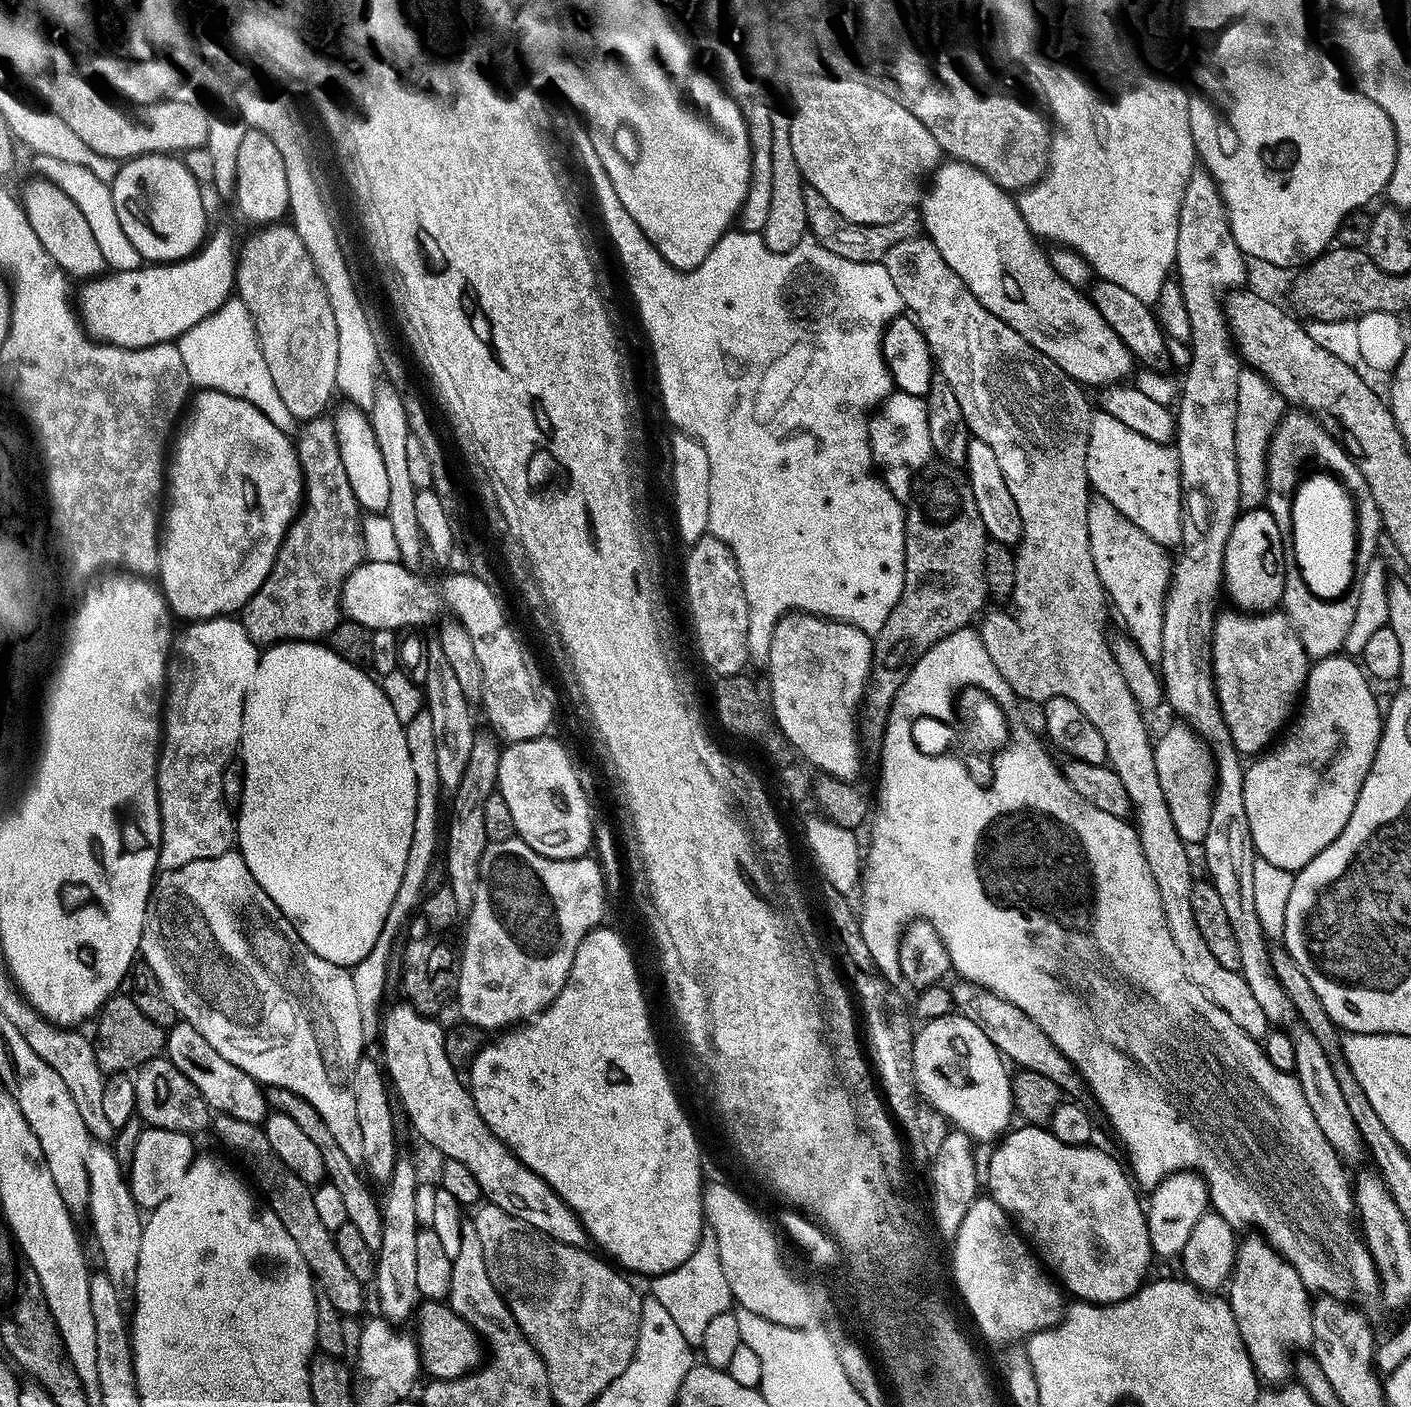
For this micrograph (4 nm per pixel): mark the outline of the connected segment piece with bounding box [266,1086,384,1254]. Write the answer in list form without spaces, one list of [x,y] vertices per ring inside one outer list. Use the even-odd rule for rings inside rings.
[[[272,1086],[267,1089],[266,1100],[275,1111],[294,1118],[294,1122],[298,1122],[298,1130],[302,1130],[302,1134],[306,1134],[306,1138],[310,1138],[310,1142],[314,1142],[314,1146],[319,1148],[327,1179],[338,1188],[338,1192],[342,1196],[343,1205],[346,1206],[348,1222],[353,1223],[358,1228],[363,1241],[376,1254],[382,1246],[384,1213],[378,1200],[376,1202],[375,1198],[372,1197],[372,1192],[368,1189],[369,1181],[362,1175],[357,1161],[349,1158],[342,1150],[342,1146],[338,1146],[338,1141],[334,1139],[334,1134],[330,1134],[330,1126],[322,1118],[320,1111],[305,1096],[299,1096],[297,1092],[291,1092],[285,1088]]]

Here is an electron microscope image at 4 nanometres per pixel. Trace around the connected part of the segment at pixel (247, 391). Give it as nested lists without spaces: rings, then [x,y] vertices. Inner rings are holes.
[[[229,299],[215,315],[208,316],[190,331],[184,332],[178,347],[186,365],[186,374],[195,387],[230,394],[250,402],[283,432],[291,433],[297,427],[298,421],[292,417],[273,384],[252,317],[237,299]]]

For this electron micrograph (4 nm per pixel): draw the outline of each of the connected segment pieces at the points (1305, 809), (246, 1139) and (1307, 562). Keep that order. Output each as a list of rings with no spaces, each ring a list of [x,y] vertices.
[[[1344,654],[1317,659],[1309,667],[1308,678],[1302,689],[1300,713],[1299,708],[1295,713],[1296,721],[1294,716],[1287,725],[1288,733],[1286,728],[1279,737],[1280,745],[1278,740],[1275,747],[1253,759],[1256,761],[1247,765],[1244,774],[1246,818],[1259,859],[1295,874],[1305,868],[1343,830],[1348,815],[1354,810],[1360,785],[1370,770],[1380,741],[1382,708],[1376,705],[1376,696],[1371,686],[1363,667]]]
[[[221,1114],[215,1117],[214,1128],[215,1124],[217,1138],[222,1143],[229,1144],[234,1151],[241,1152],[245,1162],[258,1175],[264,1176],[264,1184],[268,1187],[267,1203],[274,1210],[276,1219],[280,1220],[291,1238],[296,1240],[298,1248],[302,1252],[302,1258],[306,1258],[308,1268],[317,1280],[319,1293],[322,1296],[327,1294],[328,1288],[323,1288],[323,1286],[328,1284],[328,1280],[332,1280],[332,1284],[336,1284],[336,1288],[348,1288],[348,1280],[354,1279],[351,1272],[344,1272],[344,1276],[332,1276],[332,1268],[340,1268],[340,1257],[335,1248],[333,1233],[323,1225],[323,1218],[317,1213],[317,1207],[314,1206],[313,1189],[299,1176],[282,1170],[281,1162],[274,1154],[263,1127],[260,1124],[239,1121],[236,1117]]]
[[[1320,473],[1304,478],[1297,485],[1292,500],[1292,556],[1296,558],[1295,567],[1303,585],[1319,598],[1335,600],[1351,589],[1356,576],[1356,506],[1338,478]]]

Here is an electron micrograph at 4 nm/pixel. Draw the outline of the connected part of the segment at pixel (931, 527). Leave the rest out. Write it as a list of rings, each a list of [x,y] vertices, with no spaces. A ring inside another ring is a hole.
[[[936,462],[923,476],[924,481],[920,484],[916,505],[909,507],[906,512],[902,598],[898,606],[894,606],[890,618],[886,618],[882,630],[875,633],[872,641],[872,669],[858,713],[858,732],[865,741],[883,741],[884,729],[887,728],[888,718],[892,714],[892,703],[896,696],[901,695],[903,688],[900,687],[907,682],[908,671],[913,671],[926,650],[930,650],[930,646],[954,634],[959,628],[969,627],[973,623],[971,620],[975,621],[981,615],[985,607],[984,599],[989,599],[990,596],[986,582],[986,550],[990,537],[979,516],[978,506],[975,505],[974,494],[965,473],[959,467]]]

